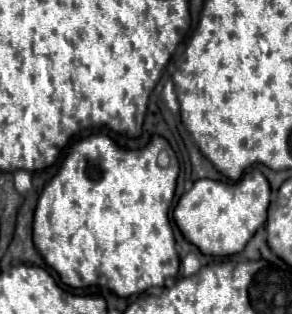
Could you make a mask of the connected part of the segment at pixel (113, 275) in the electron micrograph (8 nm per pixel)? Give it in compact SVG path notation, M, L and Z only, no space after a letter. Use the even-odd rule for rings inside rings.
M91 134L87 138L81 138L77 140L63 164L59 166L55 178L49 180L49 184L43 188L39 200L37 200L37 208L35 208L35 216L33 216L33 242L35 242L35 248L39 250L39 254L43 256L45 264L51 266L59 276L61 276L61 282L71 286L71 288L87 288L87 286L103 286L103 288L109 288L111 292L115 292L117 296L121 298L127 298L131 294L139 294L139 292L145 292L149 290L151 286L165 286L165 280L169 278L175 278L177 276L177 270L179 270L179 256L175 252L175 240L173 240L173 230L171 230L171 224L169 224L169 206L171 206L171 200L173 200L173 192L175 192L175 180L177 180L177 174L179 174L179 164L177 164L177 158L175 158L175 152L171 150L169 142L161 136L151 136L149 144L141 150L129 150L129 148L121 148L113 138L105 136L105 134ZM161 148L165 148L171 156L171 162L167 168L161 168L157 164L157 154L161 152Z

